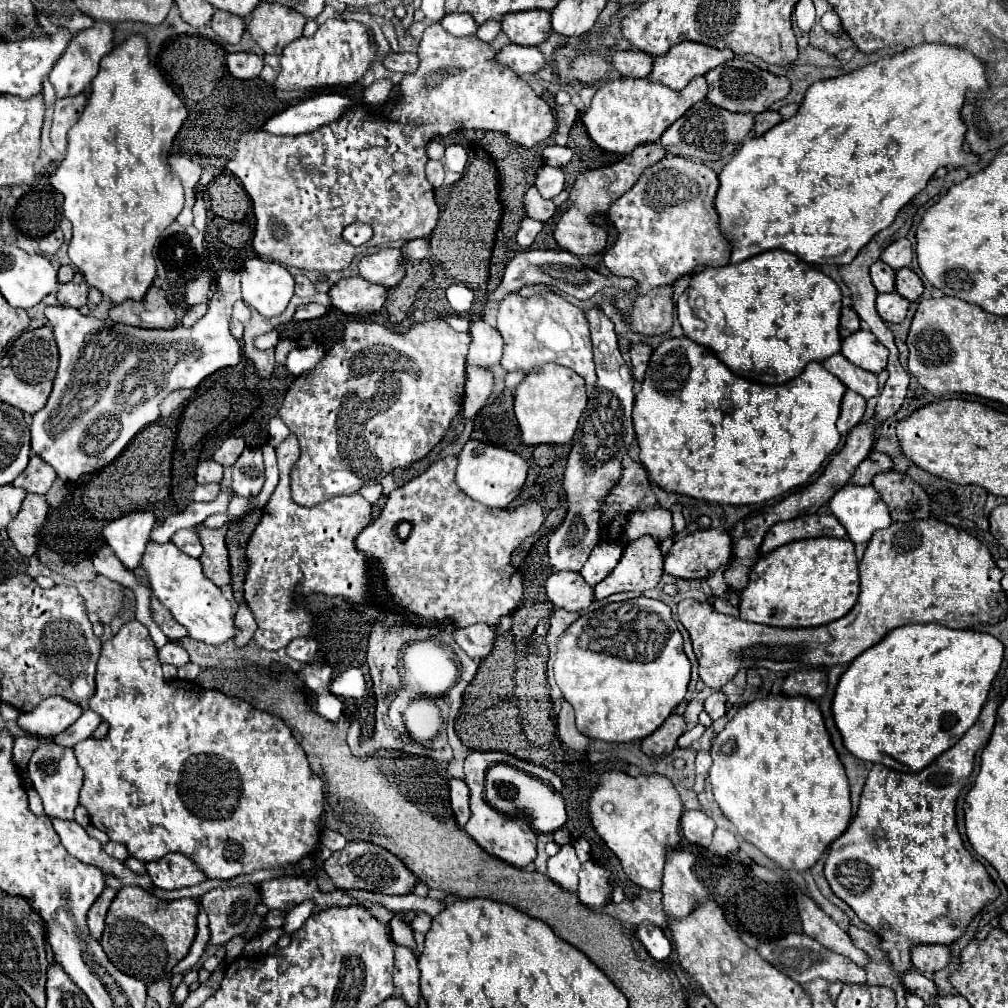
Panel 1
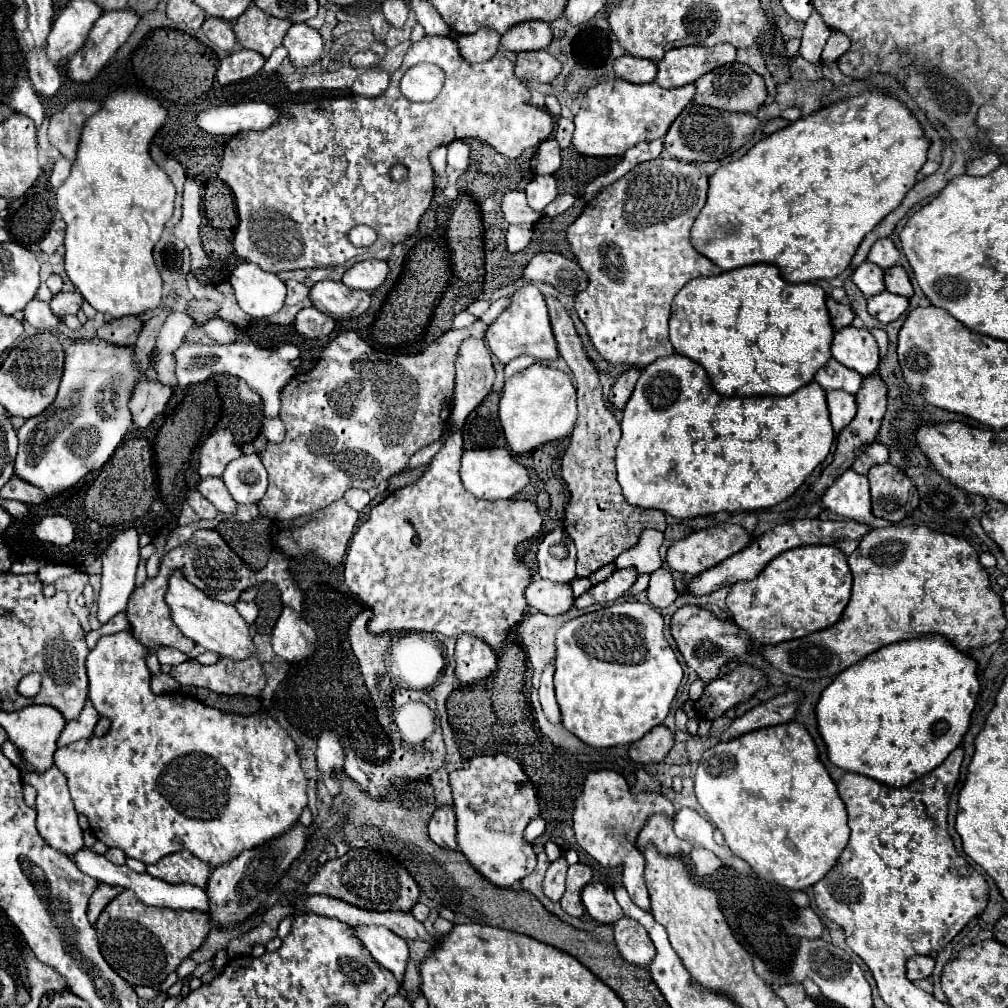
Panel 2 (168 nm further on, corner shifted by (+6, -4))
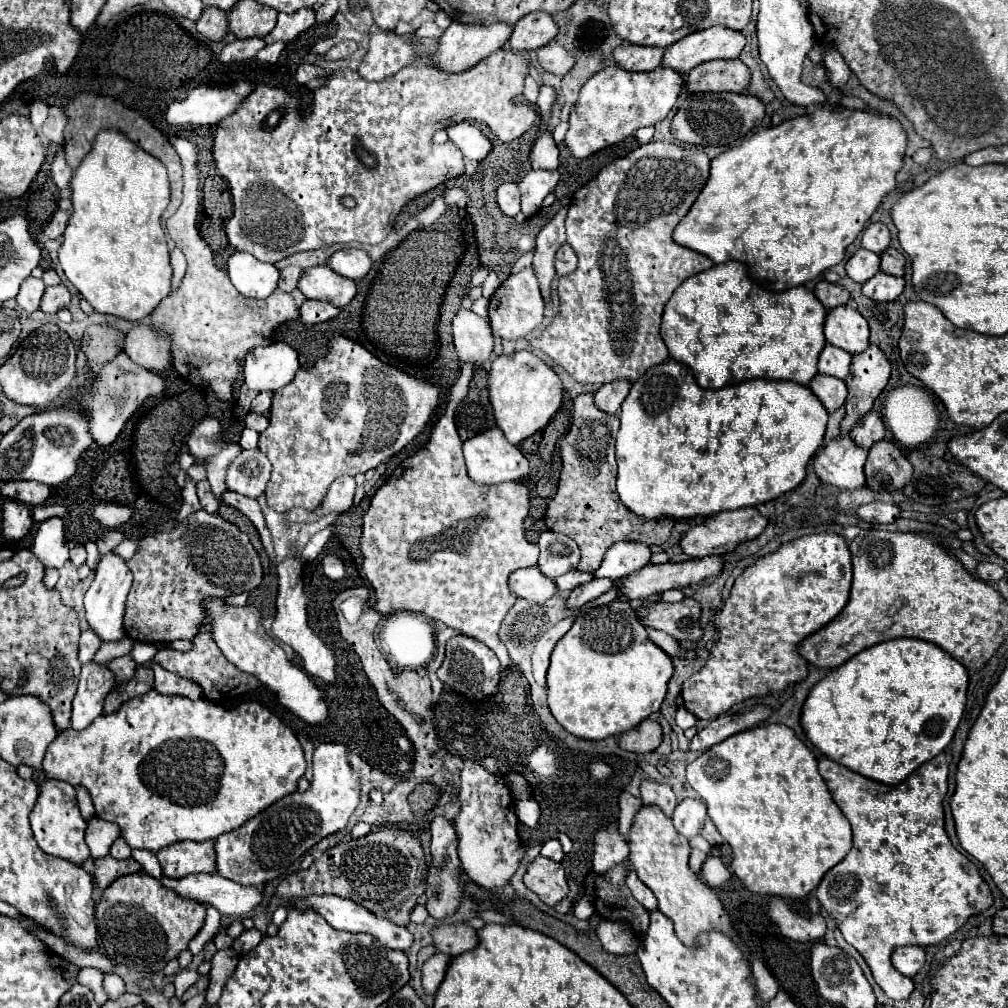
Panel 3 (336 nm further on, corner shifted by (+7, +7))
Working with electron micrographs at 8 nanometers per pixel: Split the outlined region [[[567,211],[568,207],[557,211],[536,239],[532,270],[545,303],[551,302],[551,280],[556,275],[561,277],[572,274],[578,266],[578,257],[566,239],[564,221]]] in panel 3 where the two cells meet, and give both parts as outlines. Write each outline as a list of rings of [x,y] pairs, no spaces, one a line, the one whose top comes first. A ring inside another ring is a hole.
[[[562,207],[555,217],[539,232],[533,257],[532,270],[537,277],[541,297],[545,303],[551,302],[551,280],[556,276],[554,261],[556,252],[567,243],[564,226],[568,207]]]
[[[569,243],[563,244],[556,252],[554,268],[556,275],[568,276],[575,272],[578,266],[578,257],[575,255],[573,248]]]

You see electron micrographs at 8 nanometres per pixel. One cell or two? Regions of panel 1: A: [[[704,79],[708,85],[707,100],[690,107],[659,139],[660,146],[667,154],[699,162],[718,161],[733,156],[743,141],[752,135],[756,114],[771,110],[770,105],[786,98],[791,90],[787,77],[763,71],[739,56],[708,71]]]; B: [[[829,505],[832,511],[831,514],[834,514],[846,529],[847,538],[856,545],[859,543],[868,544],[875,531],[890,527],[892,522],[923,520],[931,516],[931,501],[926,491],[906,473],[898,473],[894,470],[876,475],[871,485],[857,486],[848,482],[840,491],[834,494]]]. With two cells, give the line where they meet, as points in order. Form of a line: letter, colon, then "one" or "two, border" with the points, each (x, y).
A: two, border (706, 100), (732, 112), (755, 115)
B: two, border (871, 484), (886, 505), (893, 521)

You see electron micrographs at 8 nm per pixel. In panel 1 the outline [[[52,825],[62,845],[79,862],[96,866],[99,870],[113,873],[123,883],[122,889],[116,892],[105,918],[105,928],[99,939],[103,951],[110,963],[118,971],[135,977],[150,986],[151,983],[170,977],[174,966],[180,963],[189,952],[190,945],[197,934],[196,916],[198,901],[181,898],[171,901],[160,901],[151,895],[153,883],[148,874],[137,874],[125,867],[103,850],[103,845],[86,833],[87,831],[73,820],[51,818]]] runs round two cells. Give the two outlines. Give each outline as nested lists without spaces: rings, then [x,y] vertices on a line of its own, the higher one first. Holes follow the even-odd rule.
[[[51,818],[51,822],[62,845],[79,862],[96,866],[103,872],[113,873],[122,881],[123,886],[138,886],[141,890],[151,892],[153,883],[148,874],[132,872],[130,868],[125,867],[125,863],[106,855],[103,845],[90,837],[78,823],[59,818]]]
[[[123,886],[116,892],[107,911],[99,943],[110,963],[121,973],[141,980],[146,986],[165,980],[174,966],[185,958],[197,934],[197,903],[191,898],[160,901],[138,886]]]

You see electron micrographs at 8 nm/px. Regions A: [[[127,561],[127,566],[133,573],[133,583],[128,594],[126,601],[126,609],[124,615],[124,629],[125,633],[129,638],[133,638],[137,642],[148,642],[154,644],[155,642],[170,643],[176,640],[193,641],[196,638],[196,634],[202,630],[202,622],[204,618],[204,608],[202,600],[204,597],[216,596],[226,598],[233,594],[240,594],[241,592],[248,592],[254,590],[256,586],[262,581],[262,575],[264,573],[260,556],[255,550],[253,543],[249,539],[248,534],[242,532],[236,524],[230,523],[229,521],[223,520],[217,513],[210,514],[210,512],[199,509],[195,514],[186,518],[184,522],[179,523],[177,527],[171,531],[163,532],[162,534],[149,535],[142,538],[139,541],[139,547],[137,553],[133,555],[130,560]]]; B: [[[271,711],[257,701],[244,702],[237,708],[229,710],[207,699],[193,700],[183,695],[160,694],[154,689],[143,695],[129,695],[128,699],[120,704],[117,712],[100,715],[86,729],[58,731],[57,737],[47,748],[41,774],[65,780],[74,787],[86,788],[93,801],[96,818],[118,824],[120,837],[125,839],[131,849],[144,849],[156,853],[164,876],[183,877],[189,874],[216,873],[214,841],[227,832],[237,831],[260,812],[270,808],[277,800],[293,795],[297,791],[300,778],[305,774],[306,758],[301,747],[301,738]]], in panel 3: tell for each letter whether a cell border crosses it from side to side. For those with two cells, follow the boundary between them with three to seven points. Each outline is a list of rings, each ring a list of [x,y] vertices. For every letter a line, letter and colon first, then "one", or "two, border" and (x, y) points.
A: one
B: two, border (213, 841), (175, 841), (161, 847), (156, 853)

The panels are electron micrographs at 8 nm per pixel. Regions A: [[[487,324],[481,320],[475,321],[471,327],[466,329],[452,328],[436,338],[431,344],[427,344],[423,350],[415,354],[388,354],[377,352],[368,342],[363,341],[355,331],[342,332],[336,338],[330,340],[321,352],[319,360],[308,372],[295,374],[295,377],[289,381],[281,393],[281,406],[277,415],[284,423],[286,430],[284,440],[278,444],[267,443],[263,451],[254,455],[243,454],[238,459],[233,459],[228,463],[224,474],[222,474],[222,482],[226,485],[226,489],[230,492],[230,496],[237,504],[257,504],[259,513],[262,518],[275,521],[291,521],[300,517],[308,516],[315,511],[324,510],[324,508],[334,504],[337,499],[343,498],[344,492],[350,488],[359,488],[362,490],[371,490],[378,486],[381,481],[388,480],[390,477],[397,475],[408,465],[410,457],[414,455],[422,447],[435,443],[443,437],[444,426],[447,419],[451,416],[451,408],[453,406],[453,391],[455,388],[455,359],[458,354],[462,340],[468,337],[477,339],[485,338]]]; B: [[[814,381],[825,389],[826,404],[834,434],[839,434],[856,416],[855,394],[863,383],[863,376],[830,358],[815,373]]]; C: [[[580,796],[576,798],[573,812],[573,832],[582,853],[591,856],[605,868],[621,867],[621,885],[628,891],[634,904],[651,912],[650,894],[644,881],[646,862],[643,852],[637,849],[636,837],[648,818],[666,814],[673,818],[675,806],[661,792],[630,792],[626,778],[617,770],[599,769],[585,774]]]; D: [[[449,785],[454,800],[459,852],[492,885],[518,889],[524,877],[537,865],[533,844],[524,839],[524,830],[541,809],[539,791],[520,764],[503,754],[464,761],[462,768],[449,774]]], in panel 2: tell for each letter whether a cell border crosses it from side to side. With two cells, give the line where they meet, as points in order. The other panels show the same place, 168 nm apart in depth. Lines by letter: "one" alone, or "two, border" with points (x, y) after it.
A: two, border (257, 453), (266, 471), (268, 484), (265, 492), (256, 503)
B: two, border (825, 390), (843, 389), (854, 395)
C: one
D: one

